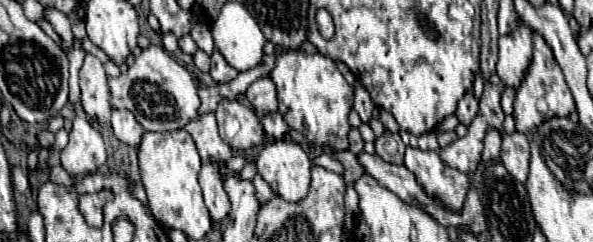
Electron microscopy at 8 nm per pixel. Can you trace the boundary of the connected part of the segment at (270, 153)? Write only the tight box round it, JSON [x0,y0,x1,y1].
[256,140,310,202]

